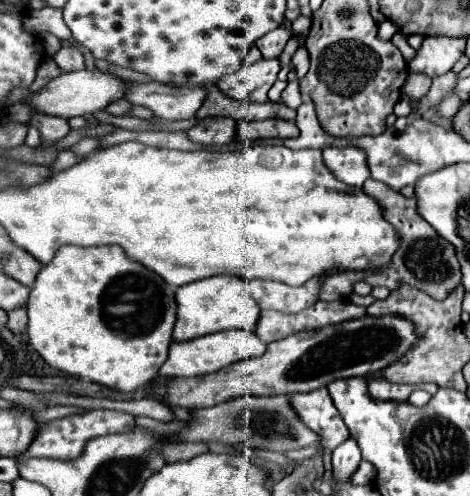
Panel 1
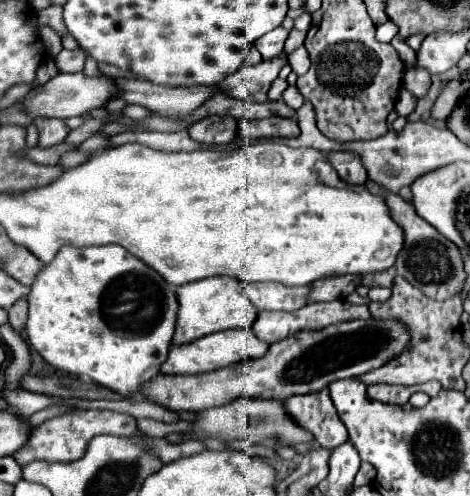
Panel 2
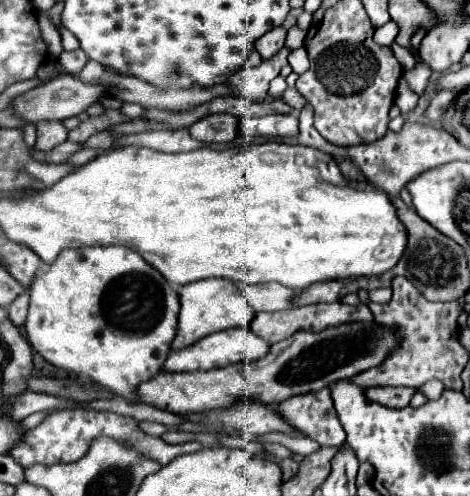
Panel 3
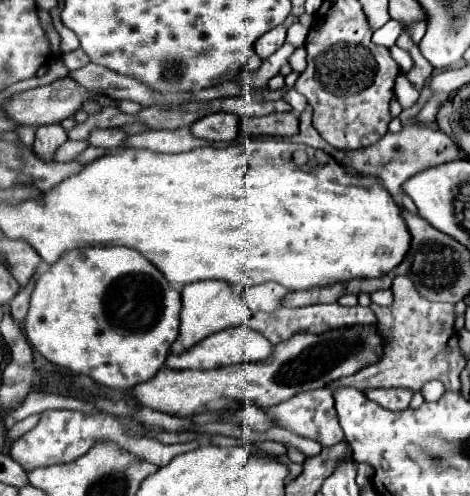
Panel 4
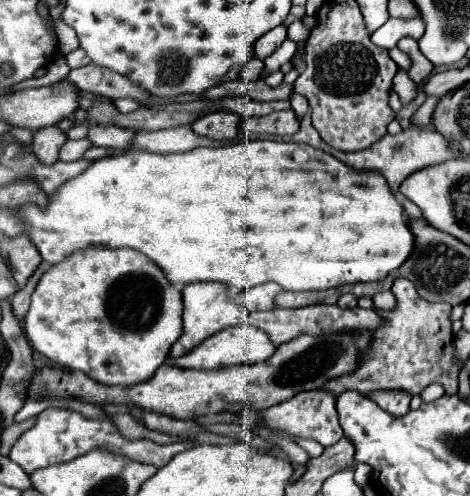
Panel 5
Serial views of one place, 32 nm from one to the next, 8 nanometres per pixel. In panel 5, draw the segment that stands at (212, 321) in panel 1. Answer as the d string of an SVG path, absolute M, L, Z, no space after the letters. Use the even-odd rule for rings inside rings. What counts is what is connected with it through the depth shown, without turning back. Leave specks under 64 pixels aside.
M196 282L196 284L186 284L182 290L182 300L184 300L184 312L182 312L182 336L176 340L176 344L172 346L170 358L178 358L186 352L190 352L194 346L198 346L202 340L206 340L208 336L240 324L246 320L248 310L236 302L234 298L228 296L228 286L220 284L220 282Z

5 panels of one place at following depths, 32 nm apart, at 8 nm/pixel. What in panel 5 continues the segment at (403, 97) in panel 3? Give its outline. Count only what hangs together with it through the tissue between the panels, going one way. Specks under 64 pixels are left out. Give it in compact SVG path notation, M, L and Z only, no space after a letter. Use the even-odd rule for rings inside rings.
M400 70L400 72L396 74L394 90L396 90L396 94L400 96L400 102L402 102L402 104L410 104L410 102L418 96L416 84L410 82L410 76L408 76L404 70Z

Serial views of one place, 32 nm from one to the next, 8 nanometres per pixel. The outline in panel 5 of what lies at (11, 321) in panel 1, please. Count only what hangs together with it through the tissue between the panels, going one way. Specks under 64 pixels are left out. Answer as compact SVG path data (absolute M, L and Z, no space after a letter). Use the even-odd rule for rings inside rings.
M44 264L42 268L38 268L38 270L34 272L34 276L28 280L28 284L12 296L10 306L12 306L12 312L14 312L16 318L24 318L24 316L26 316L26 312L28 312L28 308L30 308L30 296L32 296L32 292L34 292L34 286L38 284L44 268L46 268L46 264Z

